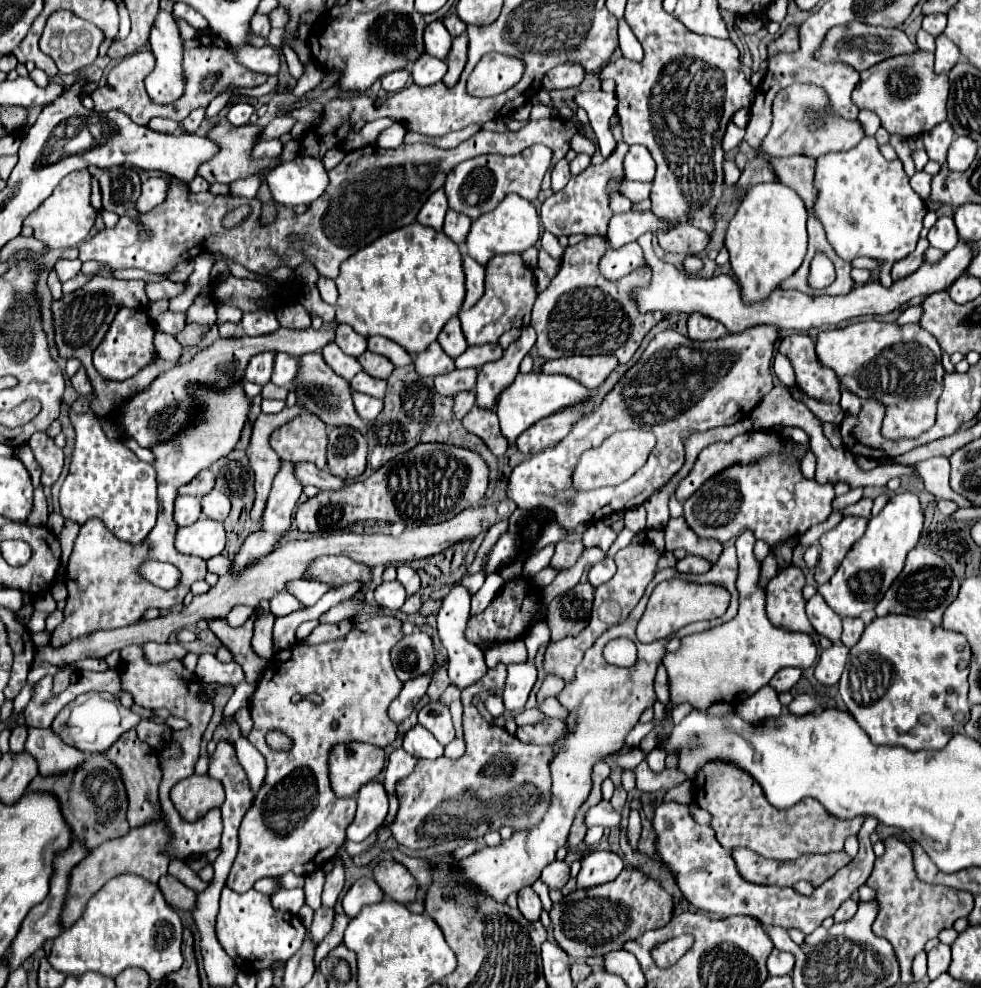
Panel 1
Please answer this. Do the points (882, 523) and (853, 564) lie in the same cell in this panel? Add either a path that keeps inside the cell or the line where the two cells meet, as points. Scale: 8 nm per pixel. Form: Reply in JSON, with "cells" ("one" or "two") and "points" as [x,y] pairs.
{"cells":"one","points":[[869,544]]}

